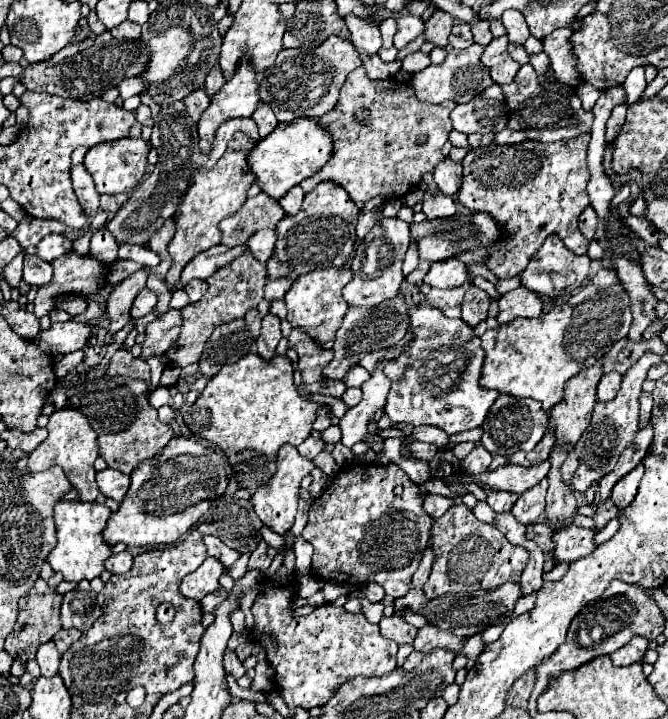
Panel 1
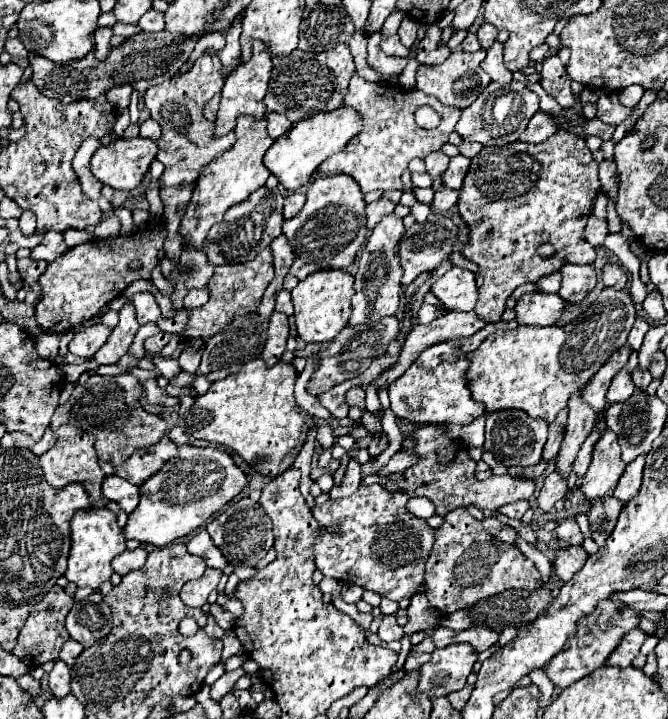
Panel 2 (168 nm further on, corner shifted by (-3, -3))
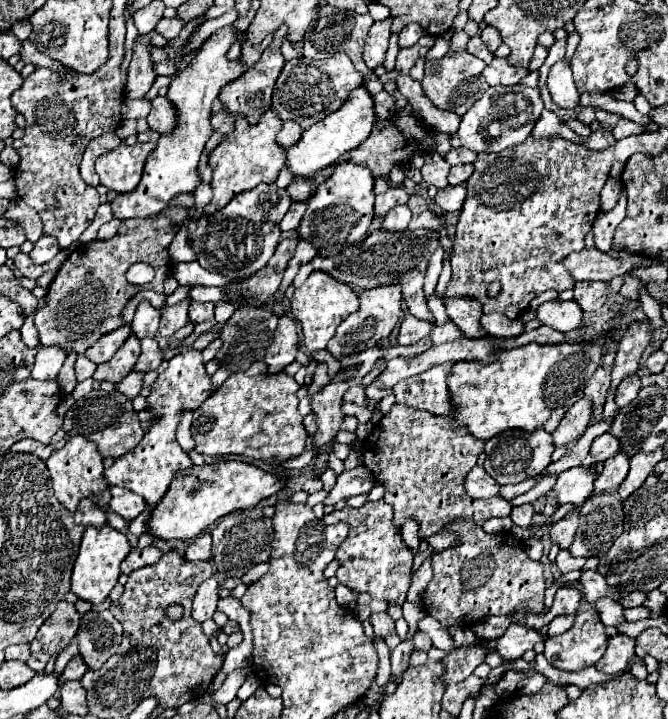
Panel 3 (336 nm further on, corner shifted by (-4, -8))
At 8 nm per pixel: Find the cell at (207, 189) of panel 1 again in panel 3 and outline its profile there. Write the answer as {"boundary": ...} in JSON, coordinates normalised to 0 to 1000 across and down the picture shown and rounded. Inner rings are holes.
{"boundary":[[[403,153],[391,161],[391,167],[385,172],[373,172],[364,161],[352,164],[352,178],[349,184],[319,209],[319,214],[313,214],[313,231],[319,236],[319,250],[316,250],[316,264],[319,264],[319,275],[316,281],[307,287],[310,298],[328,295],[331,289],[337,289],[337,284],[343,284],[343,278],[349,273],[355,273],[358,267],[370,267],[379,264],[385,256],[391,253],[412,253],[424,228],[427,228],[427,206],[421,206],[412,197],[415,184],[421,181],[421,164]]]}

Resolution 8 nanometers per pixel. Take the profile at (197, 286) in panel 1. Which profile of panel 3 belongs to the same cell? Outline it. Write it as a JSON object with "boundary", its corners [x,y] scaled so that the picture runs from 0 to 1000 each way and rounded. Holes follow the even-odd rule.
{"boundary":[[[286,420],[283,426],[283,445],[286,448],[313,448],[319,442],[319,428],[322,423],[319,420]]]}

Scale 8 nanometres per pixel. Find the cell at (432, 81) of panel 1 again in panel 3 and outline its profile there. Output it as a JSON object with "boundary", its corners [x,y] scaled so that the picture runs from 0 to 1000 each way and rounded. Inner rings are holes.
{"boundary":[[[702,72],[669,75],[657,83],[636,89],[636,108],[630,111],[630,120],[639,131],[639,136],[657,153],[672,153],[672,156],[693,161],[708,147],[708,142],[717,139],[726,131],[726,125],[732,122],[732,117],[726,114],[726,108],[720,103],[723,95],[726,95],[726,86],[711,78],[702,78]]]}

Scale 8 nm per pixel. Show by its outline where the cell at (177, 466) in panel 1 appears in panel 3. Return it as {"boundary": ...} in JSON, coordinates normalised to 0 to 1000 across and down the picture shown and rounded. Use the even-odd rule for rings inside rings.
{"boundary":[[[325,643],[289,648],[283,656],[271,656],[265,668],[253,676],[244,695],[226,709],[220,723],[220,743],[238,751],[286,751],[322,729],[343,712],[379,707],[394,693],[418,684],[424,679],[424,665],[415,665],[391,651],[367,643]]]}

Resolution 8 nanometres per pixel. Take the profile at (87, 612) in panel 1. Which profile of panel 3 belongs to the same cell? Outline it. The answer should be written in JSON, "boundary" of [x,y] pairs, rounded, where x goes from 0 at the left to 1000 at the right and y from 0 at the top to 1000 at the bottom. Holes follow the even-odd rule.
{"boundary":[[[163,848],[127,851],[112,882],[118,910],[139,932],[151,929],[151,924],[175,907],[183,885],[184,871]]]}

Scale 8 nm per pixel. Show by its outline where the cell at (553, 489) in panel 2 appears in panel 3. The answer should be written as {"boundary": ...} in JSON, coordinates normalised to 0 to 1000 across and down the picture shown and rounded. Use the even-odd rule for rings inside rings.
{"boundary":[[[855,651],[834,662],[828,684],[837,701],[870,701],[888,684],[891,654],[888,651]]]}

